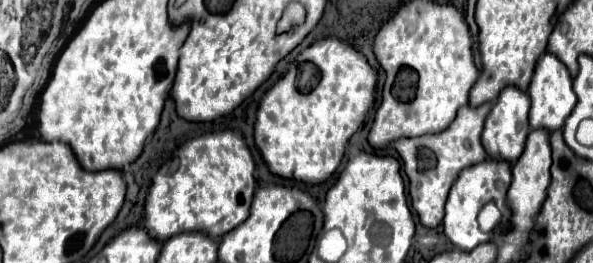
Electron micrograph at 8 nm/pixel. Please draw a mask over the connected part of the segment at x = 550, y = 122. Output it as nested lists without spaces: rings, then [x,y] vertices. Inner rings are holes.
[[[545,52],[535,66],[535,74],[533,80],[529,84],[527,94],[531,96],[531,112],[529,112],[529,124],[531,128],[547,128],[549,132],[557,130],[563,126],[565,118],[571,114],[573,106],[575,106],[575,94],[571,90],[571,74],[567,70],[567,66],[557,60],[555,54]]]

